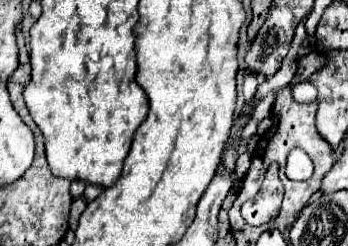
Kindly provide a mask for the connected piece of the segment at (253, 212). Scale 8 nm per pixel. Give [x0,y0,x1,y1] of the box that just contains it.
[241,163,283,226]

